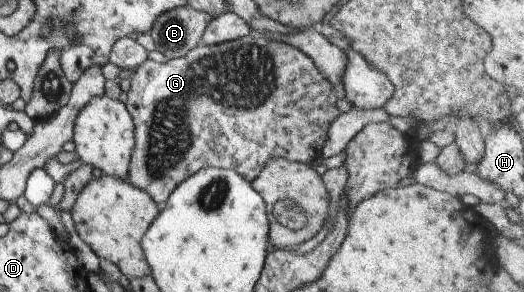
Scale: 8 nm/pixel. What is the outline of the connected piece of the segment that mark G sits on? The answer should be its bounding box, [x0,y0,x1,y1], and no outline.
[123,36,339,204]

